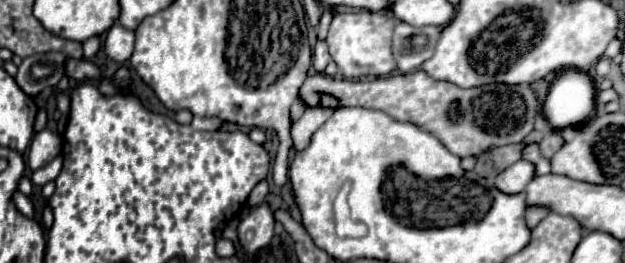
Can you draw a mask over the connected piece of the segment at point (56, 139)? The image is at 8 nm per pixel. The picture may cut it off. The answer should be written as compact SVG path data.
M43 129L43 131L35 133L35 137L29 145L27 165L33 171L39 167L45 167L55 155L59 155L59 151L61 151L61 137L49 129Z

